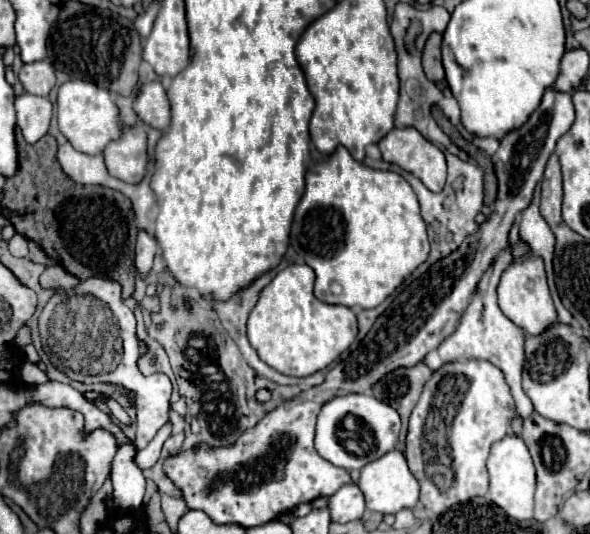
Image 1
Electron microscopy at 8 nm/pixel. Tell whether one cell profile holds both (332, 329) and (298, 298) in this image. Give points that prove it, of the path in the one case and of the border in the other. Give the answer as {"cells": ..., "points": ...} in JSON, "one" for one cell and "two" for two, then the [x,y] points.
{"cells":"one","points":[[309,332],[306,310]]}

